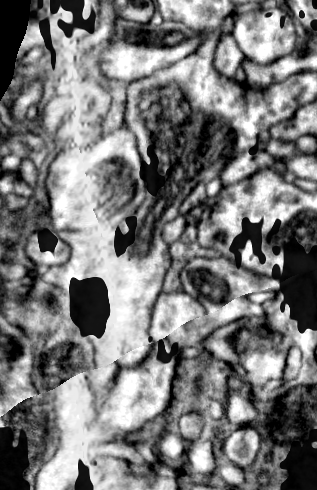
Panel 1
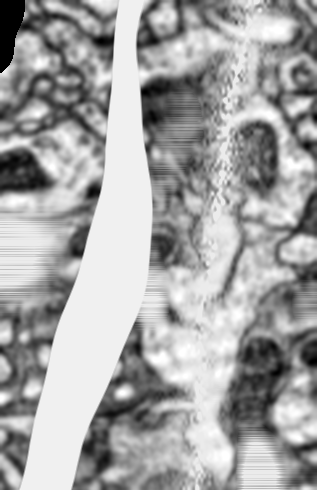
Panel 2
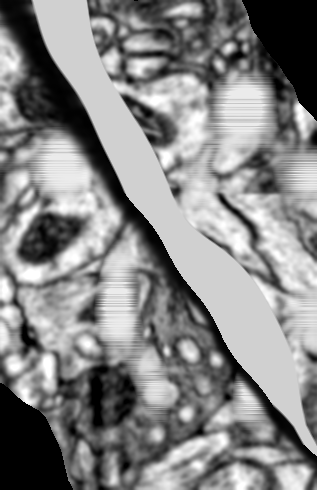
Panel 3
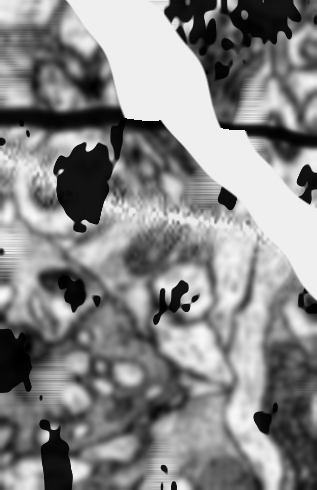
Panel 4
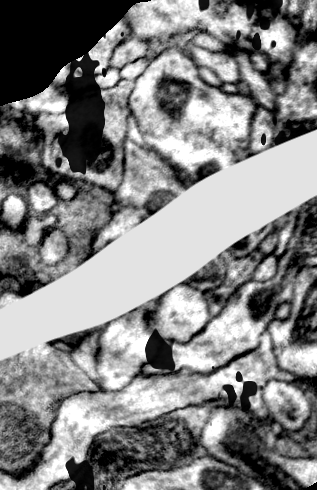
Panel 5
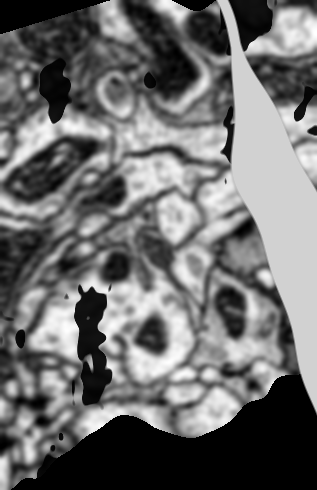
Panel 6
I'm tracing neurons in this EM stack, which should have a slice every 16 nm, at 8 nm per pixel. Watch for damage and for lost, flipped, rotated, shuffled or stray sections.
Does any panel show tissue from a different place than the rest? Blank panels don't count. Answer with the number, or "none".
none

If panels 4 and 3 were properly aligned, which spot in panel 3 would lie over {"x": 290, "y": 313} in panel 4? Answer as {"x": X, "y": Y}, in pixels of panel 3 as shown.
{"x": 305, "y": 209}

